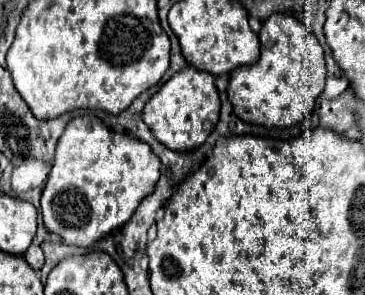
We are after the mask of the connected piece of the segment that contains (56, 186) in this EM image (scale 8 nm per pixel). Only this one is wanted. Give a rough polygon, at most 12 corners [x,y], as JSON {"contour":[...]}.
{"contour":[[96,116],[58,140],[44,226],[90,248],[152,194],[160,158]]}

